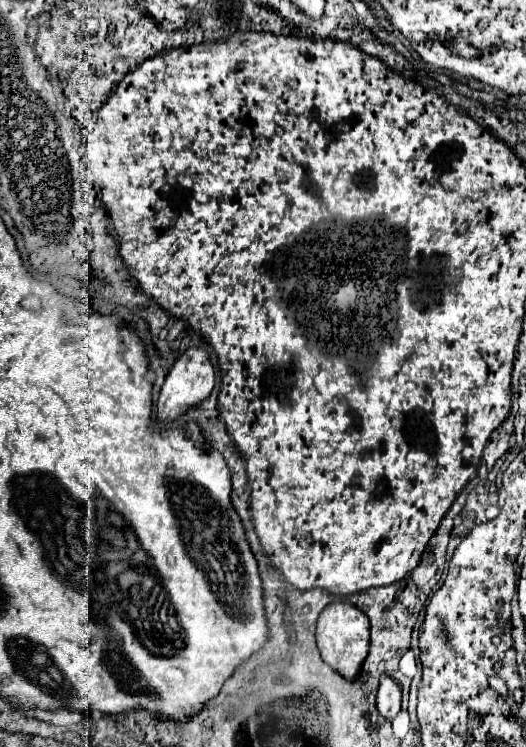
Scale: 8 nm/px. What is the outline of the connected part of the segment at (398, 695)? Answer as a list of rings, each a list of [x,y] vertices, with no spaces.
[[[384,674],[382,680],[380,680],[378,698],[376,698],[380,714],[384,718],[392,720],[398,714],[398,710],[400,710],[400,700],[402,700],[402,688],[400,688],[400,684],[390,674]]]

